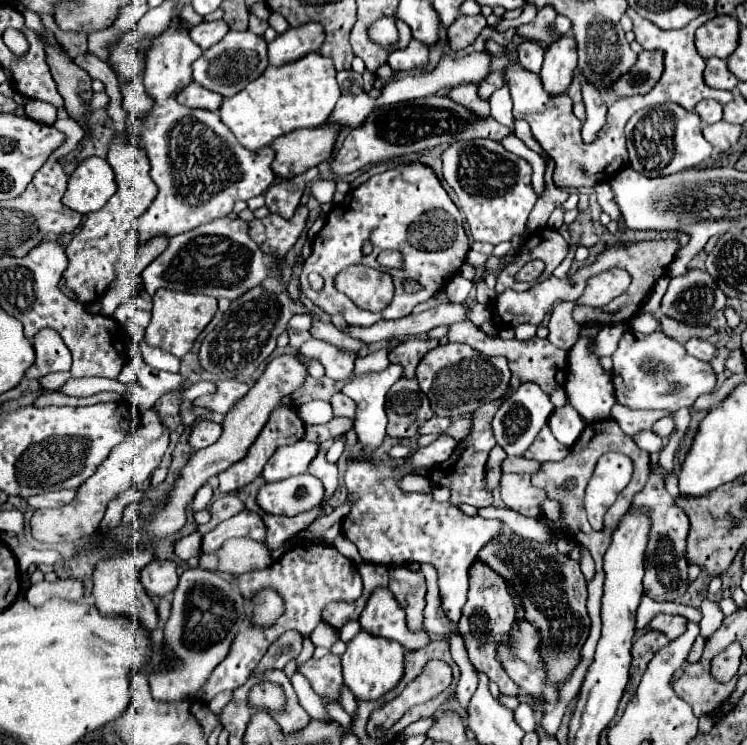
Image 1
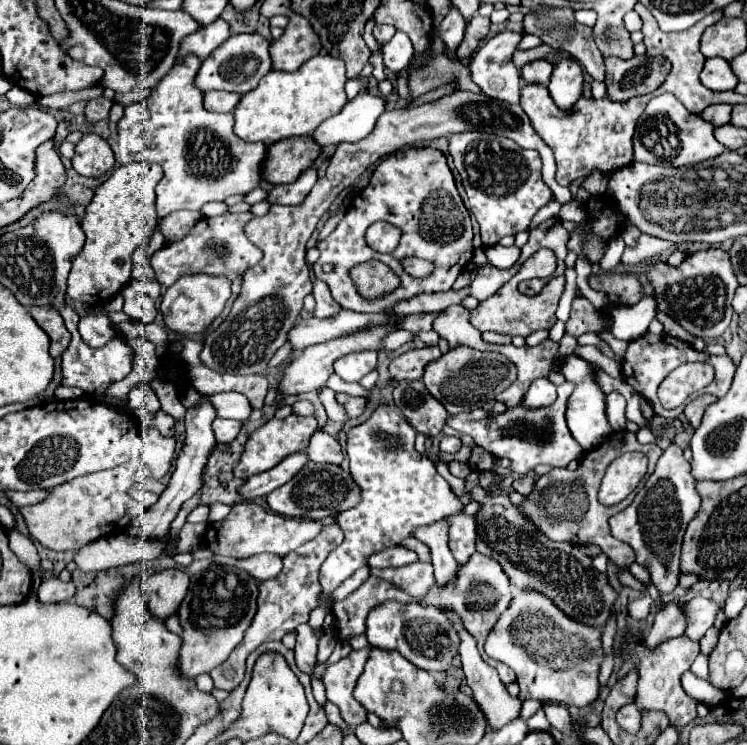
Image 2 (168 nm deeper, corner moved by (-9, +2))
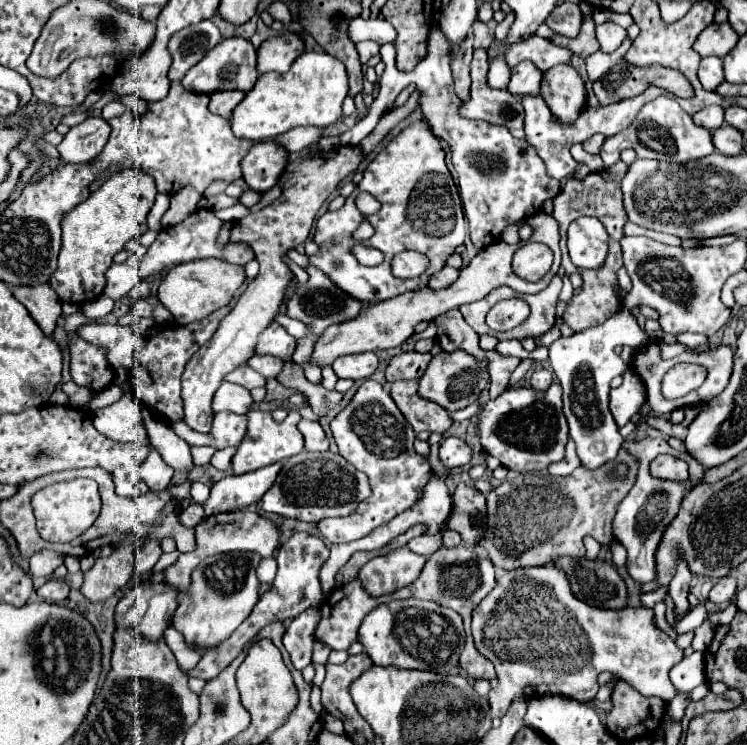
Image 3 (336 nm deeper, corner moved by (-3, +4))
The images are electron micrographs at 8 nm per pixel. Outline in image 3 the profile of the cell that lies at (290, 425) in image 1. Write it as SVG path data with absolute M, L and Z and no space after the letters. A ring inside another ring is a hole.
M250 409L248 411L248 435L238 445L238 449L236 449L234 457L232 457L232 471L236 475L242 475L242 473L248 473L248 471L254 471L254 469L260 469L260 467L266 467L266 465L272 465L272 463L278 463L282 459L288 459L288 457L300 453L304 449L302 433L296 427L300 419L302 417L300 417L300 413L296 409L288 411L288 417L282 423L276 423L272 419L272 415L266 413L266 411Z

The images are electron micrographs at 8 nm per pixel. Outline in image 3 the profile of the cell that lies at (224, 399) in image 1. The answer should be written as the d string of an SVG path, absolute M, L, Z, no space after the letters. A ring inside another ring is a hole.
M240 365L236 367L232 373L226 375L226 381L242 385L246 389L254 389L254 387L264 387L264 377L260 373L256 373L254 369L250 369L248 365Z

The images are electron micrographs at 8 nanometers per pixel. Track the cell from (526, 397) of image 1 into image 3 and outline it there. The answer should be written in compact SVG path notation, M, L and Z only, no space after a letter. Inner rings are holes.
M540 369L540 371L534 371L532 373L532 387L538 389L538 391L546 391L550 385L552 385L552 379L554 379L554 373L550 369Z

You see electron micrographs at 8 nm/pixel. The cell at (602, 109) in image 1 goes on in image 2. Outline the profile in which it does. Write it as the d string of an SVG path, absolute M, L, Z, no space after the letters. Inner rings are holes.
M540 9L540 11L528 13L528 15L524 17L524 31L530 33L530 35L540 37L542 43L550 45L552 49L564 51L564 53L572 55L574 59L580 61L580 65L586 69L586 73L588 73L594 81L604 83L604 79L606 79L604 59L602 59L598 47L594 45L592 29L586 27L586 25L580 25L580 23L574 19L574 11L572 11L572 9L546 9L546 11Z

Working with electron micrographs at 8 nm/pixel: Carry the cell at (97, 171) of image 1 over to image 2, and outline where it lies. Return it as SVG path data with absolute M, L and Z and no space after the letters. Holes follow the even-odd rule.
M88 133L76 145L76 155L72 157L72 167L76 169L78 175L98 179L104 173L114 169L114 153L102 137Z

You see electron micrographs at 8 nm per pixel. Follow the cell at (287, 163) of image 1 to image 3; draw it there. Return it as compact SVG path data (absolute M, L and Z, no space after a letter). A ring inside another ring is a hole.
M258 141L250 147L242 161L242 179L252 191L264 193L280 179L286 167L286 157L288 153L278 143Z

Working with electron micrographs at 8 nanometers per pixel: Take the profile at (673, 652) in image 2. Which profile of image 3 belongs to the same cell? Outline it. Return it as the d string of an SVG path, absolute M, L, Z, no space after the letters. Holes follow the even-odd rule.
M548 565L548 567L520 567L520 569L514 569L514 571L508 571L502 579L498 579L496 587L492 589L492 593L488 593L488 597L484 597L484 601L472 611L472 637L474 637L474 645L478 649L480 655L484 655L488 661L494 663L496 667L496 675L498 675L498 687L494 687L488 695L490 699L490 711L492 711L492 717L504 717L506 709L510 707L510 701L514 701L516 697L524 697L524 699L530 699L530 697L536 697L536 695L564 695L564 697L572 697L580 702L591 701L595 698L599 685L597 685L597 676L602 671L610 671L614 675L618 675L618 679L626 681L630 687L634 687L638 693L642 695L654 695L654 697L660 697L662 701L670 701L674 695L676 695L676 689L668 677L668 671L682 659L682 649L676 647L676 643L664 633L660 631L658 627L652 625L652 609L642 609L642 607L624 607L620 611L616 609L596 609L580 599L574 597L572 589L568 587L568 577L564 577L564 571L562 569L556 569L554 565Z

